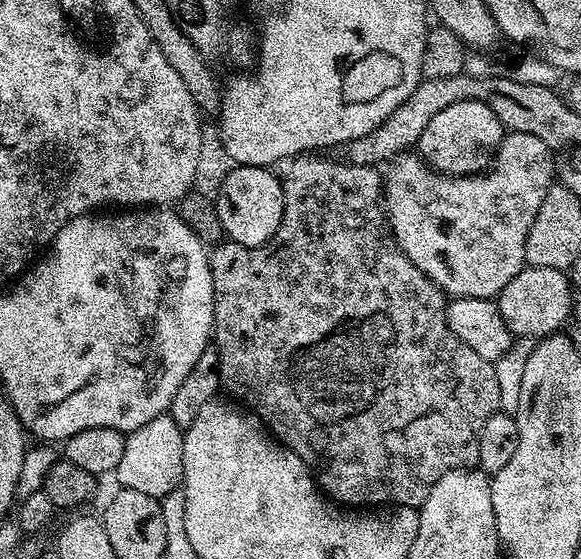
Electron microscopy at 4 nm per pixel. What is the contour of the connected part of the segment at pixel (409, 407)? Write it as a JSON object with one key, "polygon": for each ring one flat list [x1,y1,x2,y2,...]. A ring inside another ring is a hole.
{"polygon":[[307,153,297,156,289,160,286,175,281,176,282,192,284,193,284,213,280,225,276,229,273,239,269,239,263,247,245,247,239,243,231,243,222,241,215,251,209,252,210,256,210,272,212,273,212,289,214,290,214,325,212,343,218,353,218,378,221,386,227,396,233,397,235,400,241,401,247,408,257,415,269,428,270,434,285,447,291,447,297,455,305,461,306,466,310,468,313,476,318,481,318,486,333,502,339,505,349,505,354,509,370,509,375,505,397,505,399,507,416,507,421,508,422,502,428,497,428,493,432,489,432,485,436,485,436,481,440,481,440,477,444,477,444,473,449,471,460,471,470,469,477,464,480,457,480,429,484,429,484,421,488,421,488,417,492,417,500,409,500,384,496,381,496,373,494,372,494,364,491,360,480,357,480,353,476,353,476,349,472,349,468,345,464,345,464,341,460,341,460,337,456,337,456,333,452,333,452,329,448,329,448,321,446,320,446,304,448,296,446,292,440,290,434,282,428,277,424,277,424,273,420,273,420,269,416,269,416,265,412,265,412,261,408,261,408,257,398,247,398,243,394,239,394,235,390,232,386,222,386,213,384,210,384,179,379,172,372,167,364,165,356,165,348,163,341,158,338,159,321,159,323,156,318,153]]}

